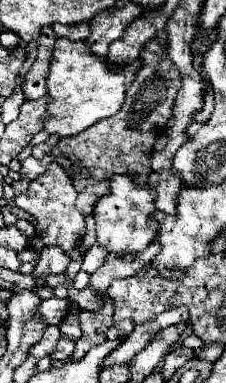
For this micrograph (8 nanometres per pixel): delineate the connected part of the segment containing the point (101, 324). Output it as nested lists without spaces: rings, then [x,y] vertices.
[[[109,300],[109,306],[101,306],[101,310],[81,310],[79,312],[79,324],[81,324],[81,338],[75,342],[75,352],[71,356],[73,362],[81,360],[85,352],[101,342],[105,342],[105,332],[113,324],[113,302]]]

